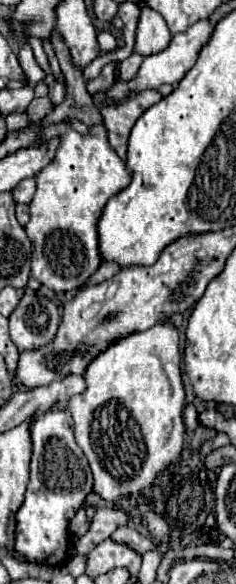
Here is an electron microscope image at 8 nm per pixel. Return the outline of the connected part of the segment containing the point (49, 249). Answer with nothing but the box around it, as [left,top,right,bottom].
[24,121,132,293]

